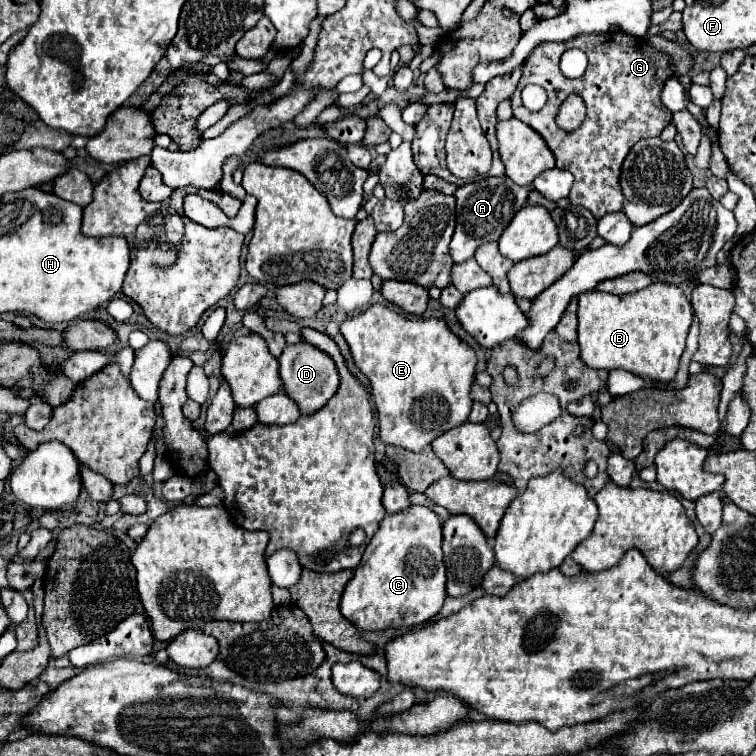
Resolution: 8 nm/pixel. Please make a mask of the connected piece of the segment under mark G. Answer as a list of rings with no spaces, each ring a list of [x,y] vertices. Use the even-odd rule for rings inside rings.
[[[620,31],[580,35],[578,39],[566,43],[544,43],[526,57],[522,79],[512,95],[512,109],[516,119],[524,121],[544,137],[548,147],[554,151],[556,167],[566,169],[576,177],[570,191],[570,201],[586,207],[596,219],[600,219],[602,215],[620,211],[622,207],[624,197],[618,179],[622,161],[632,145],[646,137],[658,137],[670,123],[672,113],[660,103],[660,89],[672,75],[674,71],[670,67],[670,59],[652,49],[646,39]],[[572,47],[578,47],[588,55],[586,73],[578,79],[568,79],[560,71],[560,55]],[[530,83],[544,87],[548,93],[546,105],[536,113],[528,111],[520,99],[522,89]],[[570,93],[582,95],[588,113],[586,121],[576,131],[566,133],[556,127],[554,117],[560,103]]]

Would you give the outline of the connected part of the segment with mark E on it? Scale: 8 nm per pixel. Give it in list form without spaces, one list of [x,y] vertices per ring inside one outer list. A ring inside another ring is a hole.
[[[370,305],[356,317],[346,319],[340,325],[340,333],[346,337],[356,365],[370,381],[370,393],[380,421],[378,429],[386,445],[422,451],[442,433],[468,421],[472,411],[470,387],[474,383],[476,353],[466,341],[456,337],[442,319],[404,317],[386,305]]]

